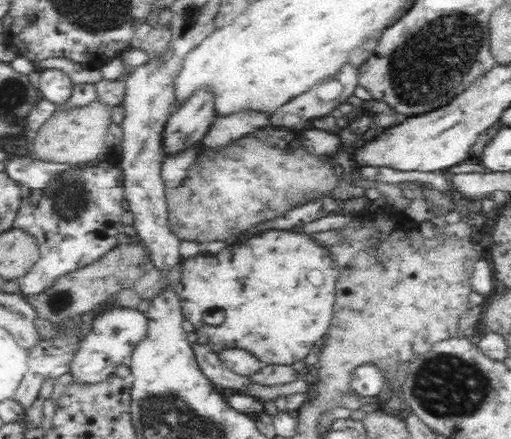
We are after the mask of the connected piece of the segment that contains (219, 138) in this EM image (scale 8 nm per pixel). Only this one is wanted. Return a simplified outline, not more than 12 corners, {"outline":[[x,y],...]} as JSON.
{"outline":[[245,110],[217,116],[200,141],[219,151],[265,125],[270,116]]}

